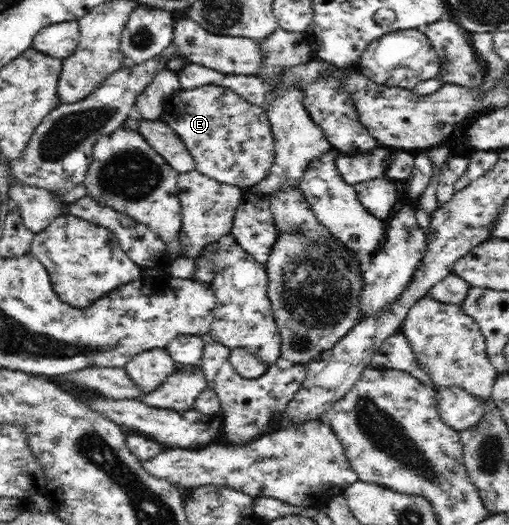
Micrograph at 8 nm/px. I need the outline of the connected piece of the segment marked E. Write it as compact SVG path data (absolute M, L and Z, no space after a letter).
M212 84L180 89L164 102L159 119L185 143L200 173L242 188L253 187L268 176L275 149L266 112L230 88Z

